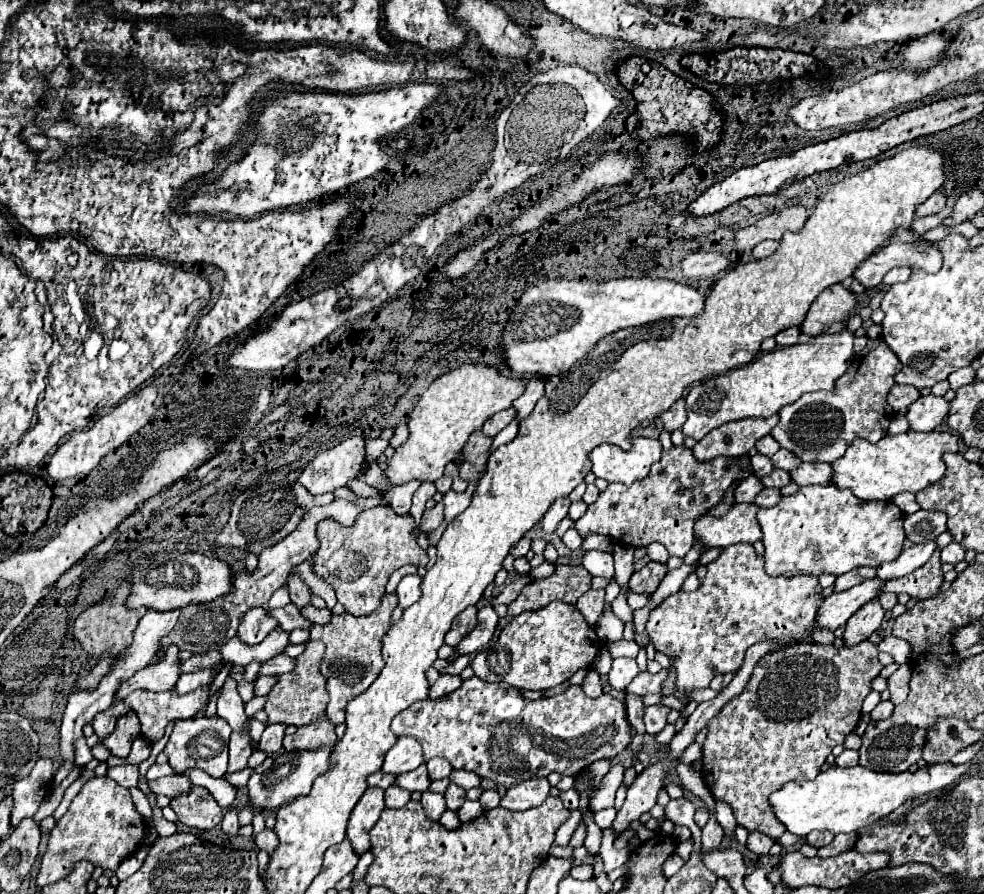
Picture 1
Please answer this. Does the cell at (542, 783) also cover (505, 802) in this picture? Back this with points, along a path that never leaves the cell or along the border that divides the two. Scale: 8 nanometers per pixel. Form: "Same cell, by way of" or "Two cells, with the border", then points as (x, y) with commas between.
Same cell, by way of (532, 795)

